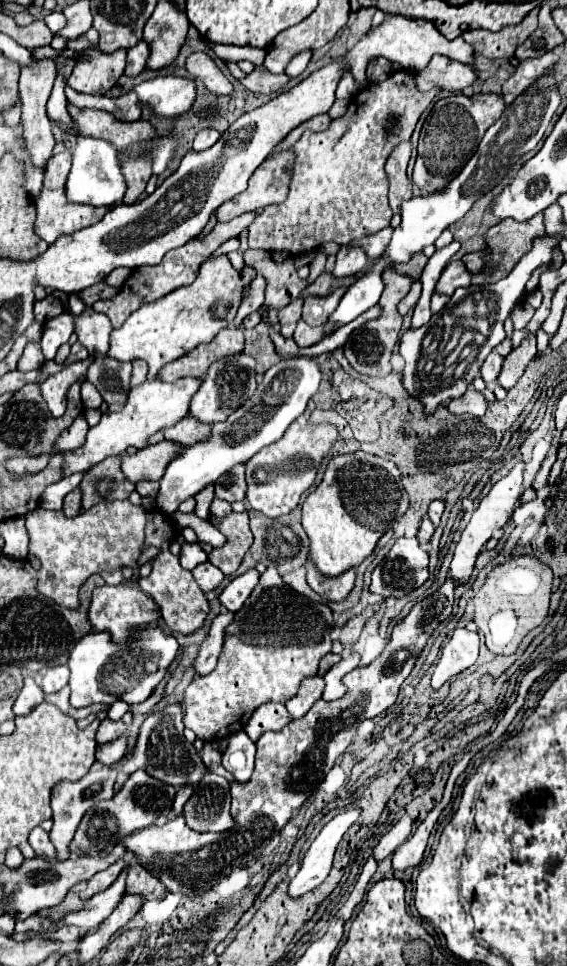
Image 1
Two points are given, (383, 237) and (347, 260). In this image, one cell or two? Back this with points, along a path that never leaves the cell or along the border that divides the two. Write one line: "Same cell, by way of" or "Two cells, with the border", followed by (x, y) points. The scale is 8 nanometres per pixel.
Two cells, with the border (347, 245), (348, 248), (362, 248), (362, 250), (366, 253), (366, 256), (368, 256), (368, 260), (370, 262)

